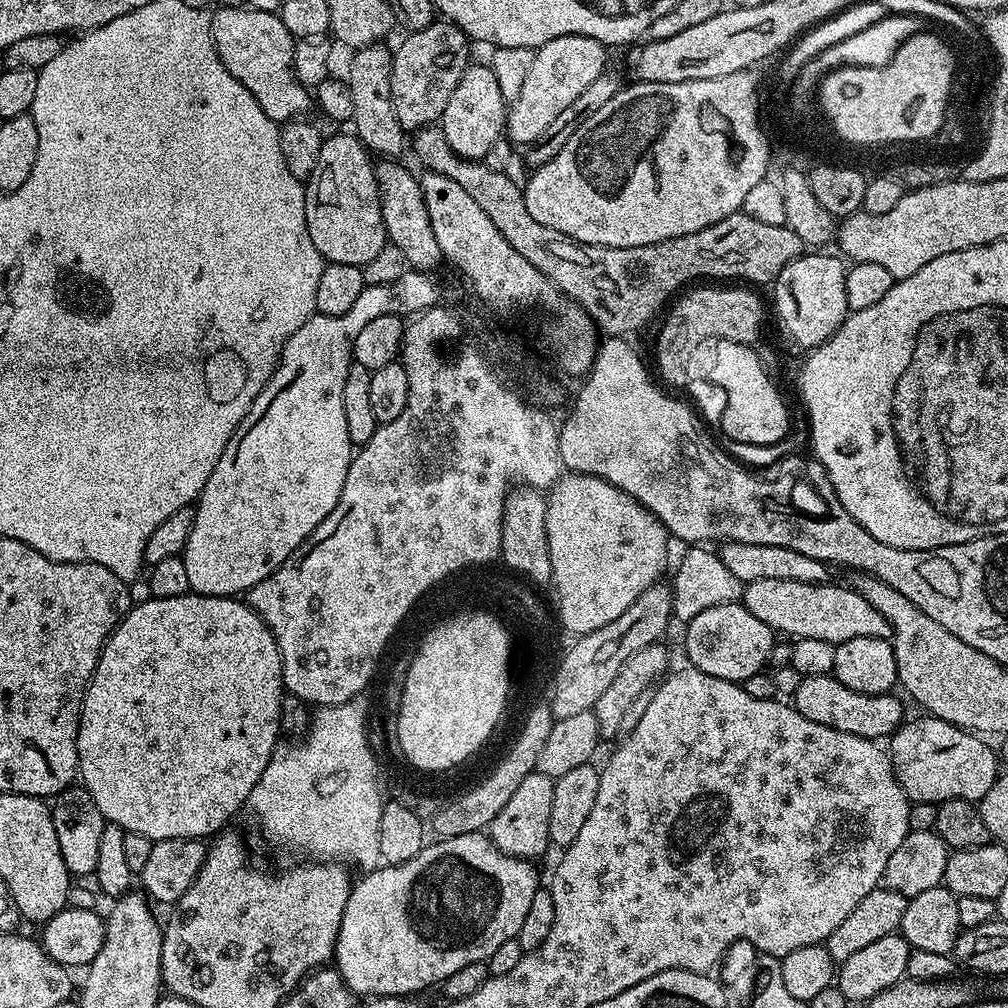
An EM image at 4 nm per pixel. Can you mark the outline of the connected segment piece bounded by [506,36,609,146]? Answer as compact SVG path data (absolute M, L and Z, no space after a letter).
M559 36L537 48L534 63L526 73L526 82L508 110L507 139L521 146L535 142L538 134L550 126L553 118L558 118L561 110L574 101L590 82L606 72L604 63L608 60L608 52L602 42L585 36Z

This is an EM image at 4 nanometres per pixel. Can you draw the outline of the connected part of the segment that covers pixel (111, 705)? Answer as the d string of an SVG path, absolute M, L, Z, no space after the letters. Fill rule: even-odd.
M189 594L178 598L153 596L151 600L133 604L104 643L104 649L101 650L98 658L98 666L88 682L84 705L80 711L78 776L82 781L82 787L90 794L90 798L94 798L94 806L102 810L105 821L109 824L117 824L125 832L146 834L146 838L154 842L170 838L204 840L215 837L221 830L227 829L228 819L239 808L241 811L247 805L250 790L258 786L258 778L262 778L262 770L266 770L266 762L270 762L272 752L281 739L280 704L286 695L283 665L274 634L268 629L266 622L262 622L258 613L243 599Z

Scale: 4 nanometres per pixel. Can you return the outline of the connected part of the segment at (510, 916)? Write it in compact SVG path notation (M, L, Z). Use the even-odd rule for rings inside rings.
M471 832L470 834L458 834L457 836L446 836L436 838L425 843L424 849L414 858L410 858L401 864L384 864L377 866L364 876L357 879L352 886L352 893L346 902L346 910L342 914L342 926L338 930L336 939L336 951L334 953L334 967L346 982L350 991L356 993L360 998L375 998L378 996L412 996L420 994L423 988L432 988L435 984L440 984L443 980L448 980L451 976L459 974L463 968L468 968L471 964L483 965L502 946L502 942L510 942L517 939L522 922L525 921L526 914L529 913L530 902L534 899L534 894L542 886L542 880L536 873L536 868L531 859L522 856L511 856L493 842L491 835L484 832Z

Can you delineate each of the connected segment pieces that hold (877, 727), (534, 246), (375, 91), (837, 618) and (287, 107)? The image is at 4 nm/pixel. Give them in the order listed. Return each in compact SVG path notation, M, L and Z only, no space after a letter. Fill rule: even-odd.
M835 675L803 677L794 697L794 707L800 711L802 718L810 718L810 722L877 742L883 741L883 736L884 739L891 737L906 720L904 704L896 694L862 694L858 690L850 690L850 686L842 686Z
M429 126L419 129L411 137L410 152L411 150L416 155L417 162L421 164L421 169L434 174L446 174L446 178L454 178L454 182L458 182L458 186L462 186L462 190L466 190L466 194L470 194L474 202L478 202L480 209L486 213L486 218L490 218L490 222L498 226L498 234L502 234L502 238L506 238L506 242L510 242L510 246L514 246L514 250L518 250L518 254L522 254L522 258L526 258L530 266L537 268L552 283L557 293L563 294L584 308L605 337L627 337L628 332L636 332L639 328L646 327L652 319L653 321L657 319L656 311L660 307L663 309L681 289L696 282L691 280L696 280L699 276L717 276L720 279L717 281L720 282L740 281L752 286L771 285L777 274L802 255L806 248L802 238L798 238L798 234L794 234L794 230L790 230L787 224L769 226L767 222L758 222L758 218L749 216L743 210L722 218L722 222L706 226L706 230L698 230L694 234L682 234L682 238L670 238L666 242L654 242L650 246L615 248L583 244L558 230L550 230L550 226L542 226L542 222L538 222L526 210L524 189L519 183L516 185L506 173L491 168L488 162L464 160L454 154L454 150L450 150L450 144L446 142L446 134L440 127Z
M383 43L369 44L357 49L353 56L346 79L353 99L354 114L352 126L355 135L371 153L384 158L398 158L406 150L406 133L398 122L390 98L390 74L392 73L392 52ZM378 153L378 154L377 154Z
M762 578L744 586L742 603L754 618L766 622L773 633L783 634L788 638L826 638L831 644L841 644L850 638L888 638L892 635L892 626L888 619L878 612L866 598L851 586L843 588L840 584L807 584L806 582L782 582L778 578Z
M217 7L212 12L212 37L218 50L218 58L254 94L258 106L266 110L266 118L277 122L295 120L313 107L314 100L309 89L296 76L293 66L296 40L286 30L275 12L263 12L257 8Z

